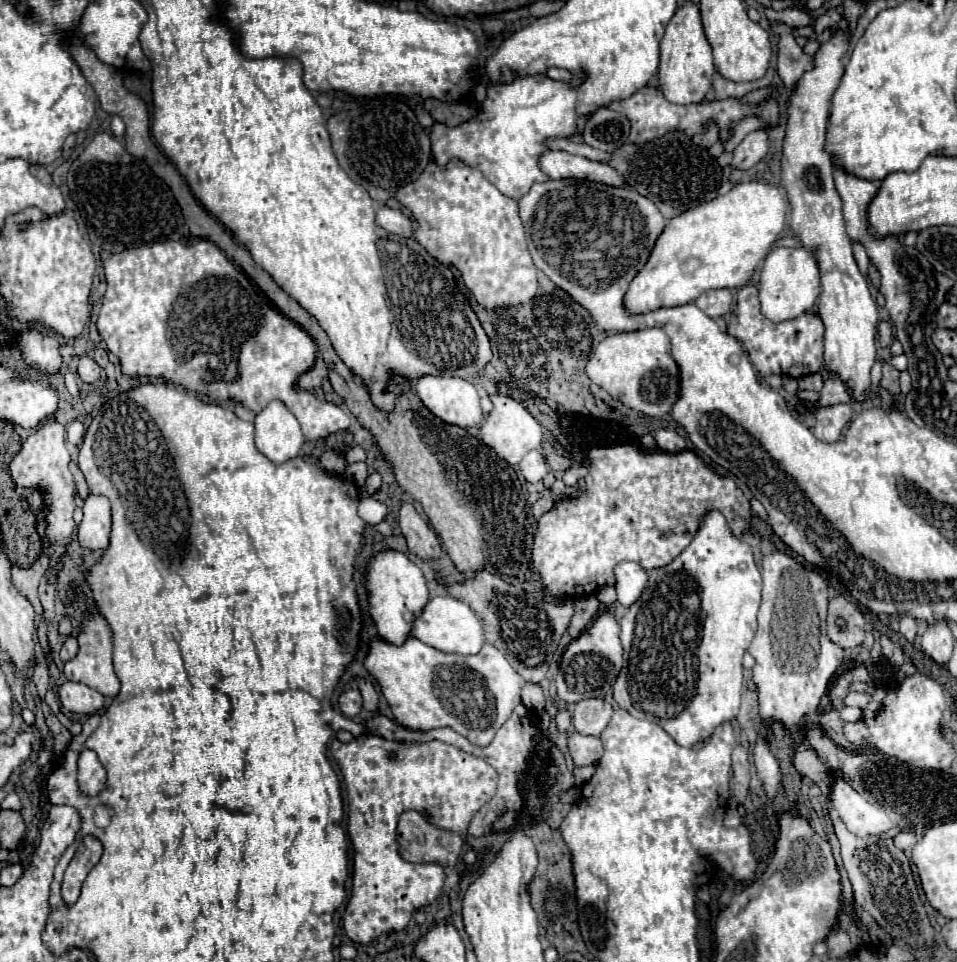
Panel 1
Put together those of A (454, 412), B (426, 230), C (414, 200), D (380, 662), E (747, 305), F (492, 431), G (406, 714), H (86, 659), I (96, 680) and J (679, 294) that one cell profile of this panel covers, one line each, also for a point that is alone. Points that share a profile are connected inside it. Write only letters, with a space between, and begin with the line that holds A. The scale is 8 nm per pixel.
A
B C
D G
E
F
H I
J

